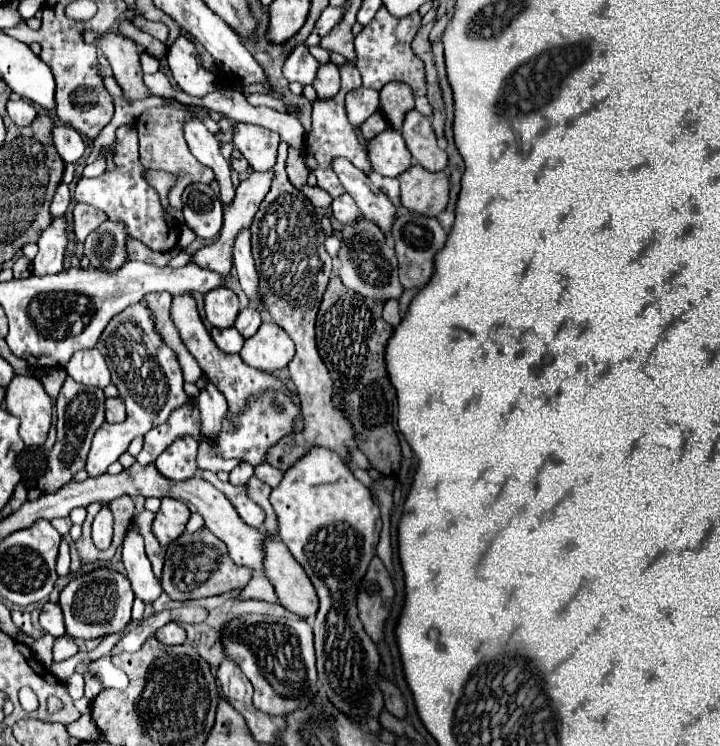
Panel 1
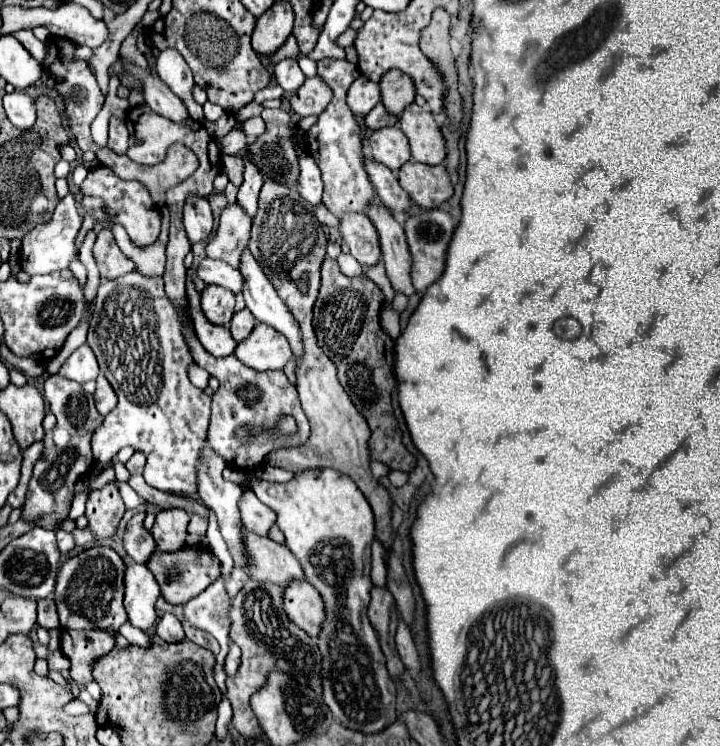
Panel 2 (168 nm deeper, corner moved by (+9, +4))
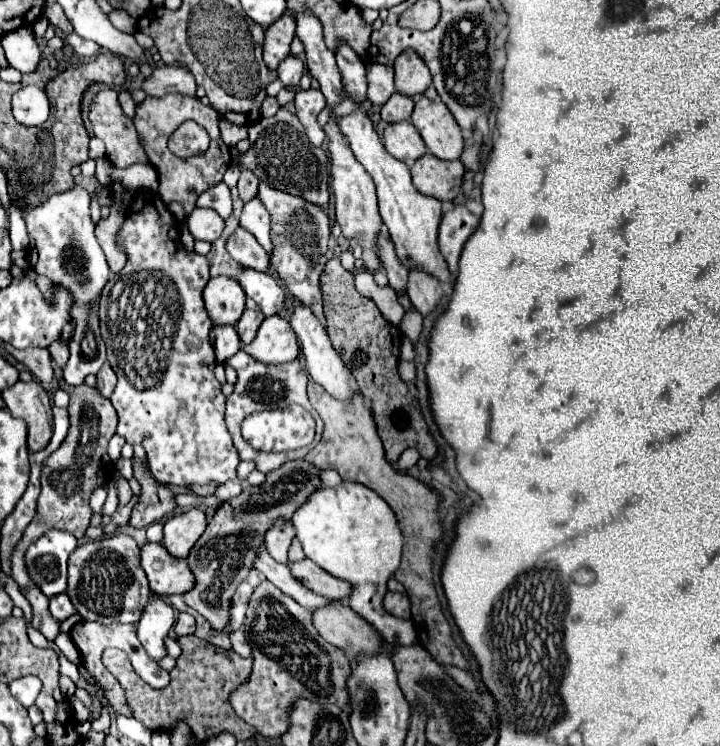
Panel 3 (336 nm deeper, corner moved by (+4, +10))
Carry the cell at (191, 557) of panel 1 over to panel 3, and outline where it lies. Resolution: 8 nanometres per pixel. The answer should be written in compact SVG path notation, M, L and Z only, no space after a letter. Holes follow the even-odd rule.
M147 542L141 548L141 566L149 578L149 586L159 596L187 594L195 586L195 576L185 558L171 556L163 544Z

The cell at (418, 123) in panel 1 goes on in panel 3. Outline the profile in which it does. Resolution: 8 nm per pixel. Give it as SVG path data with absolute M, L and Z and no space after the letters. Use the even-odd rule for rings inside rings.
M421 96L415 102L411 124L415 124L427 150L433 156L441 160L457 160L461 156L461 150L465 146L461 130L439 98L429 100L427 96Z

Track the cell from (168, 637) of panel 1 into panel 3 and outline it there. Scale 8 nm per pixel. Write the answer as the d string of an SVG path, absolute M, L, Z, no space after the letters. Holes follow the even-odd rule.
M181 612L177 616L177 622L175 622L175 634L187 636L187 634L193 634L193 632L195 632L195 618L187 612Z

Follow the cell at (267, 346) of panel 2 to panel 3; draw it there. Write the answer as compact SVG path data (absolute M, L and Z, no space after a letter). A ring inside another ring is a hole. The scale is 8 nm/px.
M269 316L259 326L255 340L243 346L243 350L259 362L283 364L297 358L299 344L285 320L279 320L279 316Z

